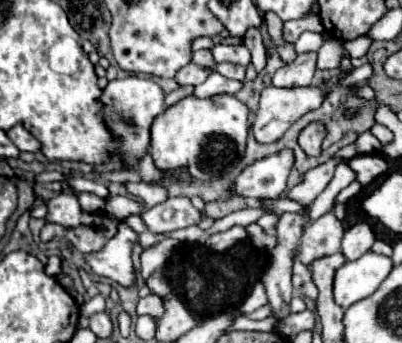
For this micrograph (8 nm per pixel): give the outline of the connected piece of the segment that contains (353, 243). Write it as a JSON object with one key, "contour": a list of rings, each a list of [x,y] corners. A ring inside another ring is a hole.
{"contour":[[[358,223],[358,225],[350,227],[344,233],[344,239],[342,239],[342,255],[346,257],[346,261],[356,261],[364,253],[370,251],[372,243],[374,243],[372,229],[366,223]]]}

